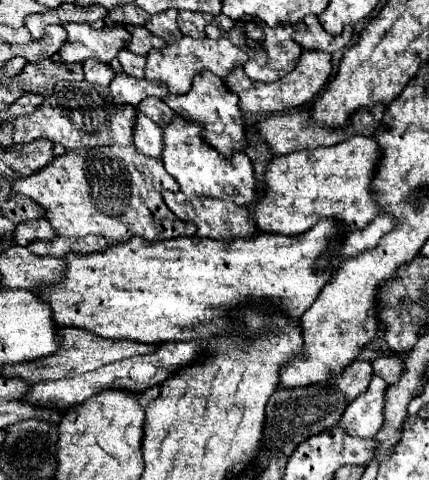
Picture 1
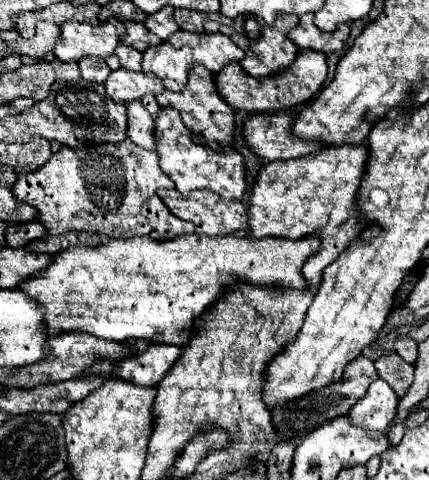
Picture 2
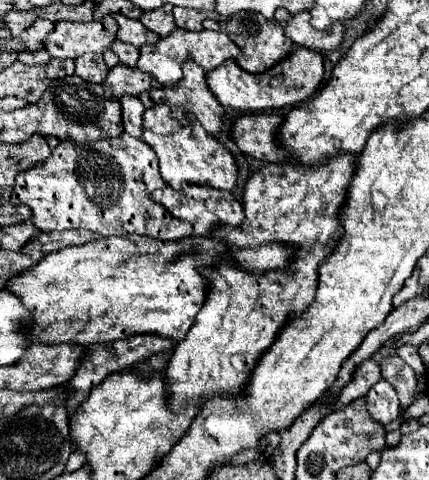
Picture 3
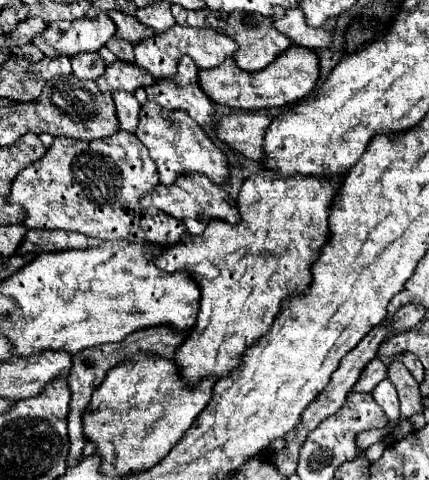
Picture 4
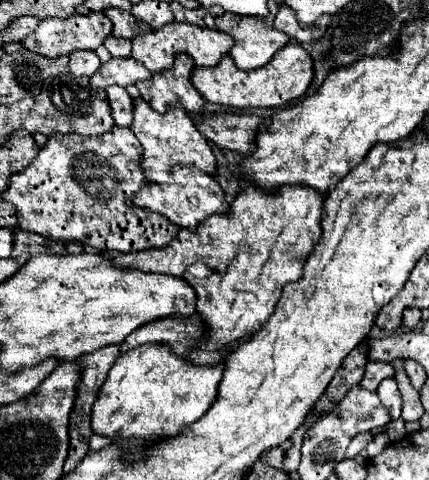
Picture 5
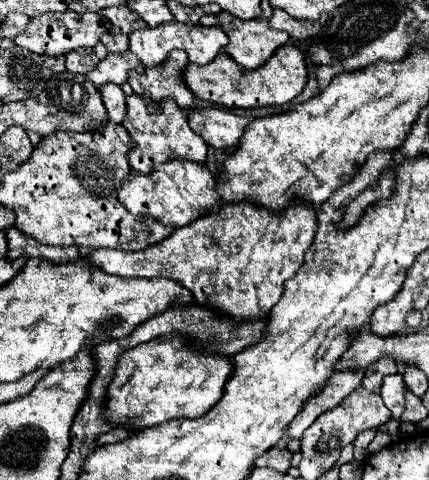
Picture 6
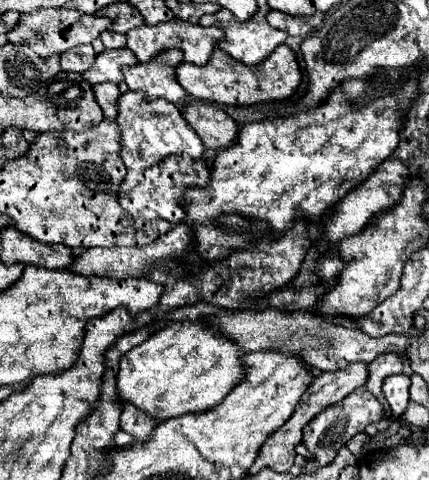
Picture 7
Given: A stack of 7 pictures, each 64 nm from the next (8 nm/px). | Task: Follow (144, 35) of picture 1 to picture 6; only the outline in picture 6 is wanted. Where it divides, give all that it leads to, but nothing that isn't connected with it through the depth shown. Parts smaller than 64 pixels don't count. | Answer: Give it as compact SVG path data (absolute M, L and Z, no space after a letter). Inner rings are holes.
M114 6L114 8L104 8L100 12L102 16L106 16L112 22L112 32L114 34L132 34L134 30L142 30L148 28L144 24L144 20L140 20L140 16L136 16L136 12L132 12L128 6Z

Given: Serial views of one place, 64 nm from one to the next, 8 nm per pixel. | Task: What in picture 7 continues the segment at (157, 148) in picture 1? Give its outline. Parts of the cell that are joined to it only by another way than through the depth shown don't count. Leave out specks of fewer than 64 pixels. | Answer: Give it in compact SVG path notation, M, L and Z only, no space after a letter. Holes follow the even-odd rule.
M104 82L104 84L98 84L94 86L94 94L96 94L96 100L98 104L102 106L104 110L104 116L108 120L116 120L118 118L118 98L120 98L120 90L118 90L118 84L112 84L112 82Z

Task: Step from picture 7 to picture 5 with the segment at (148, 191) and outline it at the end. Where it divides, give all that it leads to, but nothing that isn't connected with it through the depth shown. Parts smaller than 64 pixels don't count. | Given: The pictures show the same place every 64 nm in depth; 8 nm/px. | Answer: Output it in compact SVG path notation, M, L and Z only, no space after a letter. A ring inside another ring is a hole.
M176 168L172 174L172 180L168 184L150 184L138 192L136 198L132 198L132 204L140 208L150 208L154 212L160 212L170 222L178 224L180 228L196 230L208 216L212 214L228 214L230 212L230 200L220 188L220 184L208 176L206 172L200 172L196 168Z

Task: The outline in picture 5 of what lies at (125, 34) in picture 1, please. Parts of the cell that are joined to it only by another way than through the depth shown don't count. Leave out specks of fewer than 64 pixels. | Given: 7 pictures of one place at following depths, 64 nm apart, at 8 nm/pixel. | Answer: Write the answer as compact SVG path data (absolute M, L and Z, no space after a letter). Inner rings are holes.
M92 12L90 16L70 16L68 20L42 20L40 28L36 28L36 32L28 34L22 44L36 54L48 56L48 58L58 58L58 56L68 56L74 50L96 50L104 38L108 38L112 34L112 22L108 20L108 16L104 12Z

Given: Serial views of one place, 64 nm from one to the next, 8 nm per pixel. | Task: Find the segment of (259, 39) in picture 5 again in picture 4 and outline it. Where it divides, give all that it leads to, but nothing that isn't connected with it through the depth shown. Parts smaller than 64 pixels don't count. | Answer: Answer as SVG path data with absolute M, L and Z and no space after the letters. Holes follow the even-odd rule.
M234 12L234 16L228 16L226 20L222 18L214 18L214 16L208 16L206 18L206 26L212 28L212 30L220 30L224 28L224 34L228 34L232 40L236 40L238 44L238 52L234 56L238 68L242 70L248 70L248 72L258 72L262 68L266 68L268 64L272 64L282 52L286 52L290 46L292 46L292 40L288 40L282 32L278 32L274 28L274 18L264 18L260 14L252 14L252 20L244 18L244 16L236 16L238 12Z

